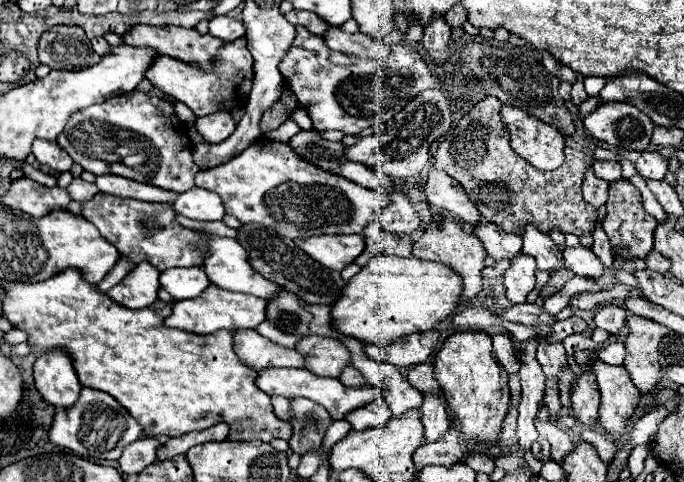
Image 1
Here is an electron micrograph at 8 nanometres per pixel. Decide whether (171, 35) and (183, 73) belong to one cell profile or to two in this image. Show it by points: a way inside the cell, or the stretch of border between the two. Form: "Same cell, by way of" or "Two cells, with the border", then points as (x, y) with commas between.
Two cells, with the border (161, 55), (182, 59), (182, 62), (197, 64), (204, 70), (212, 71), (216, 54), (225, 43)

